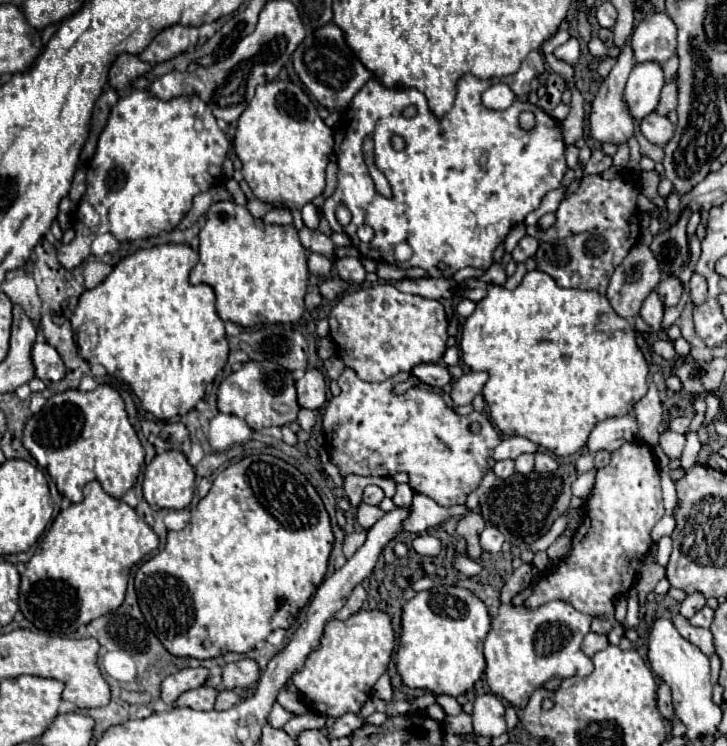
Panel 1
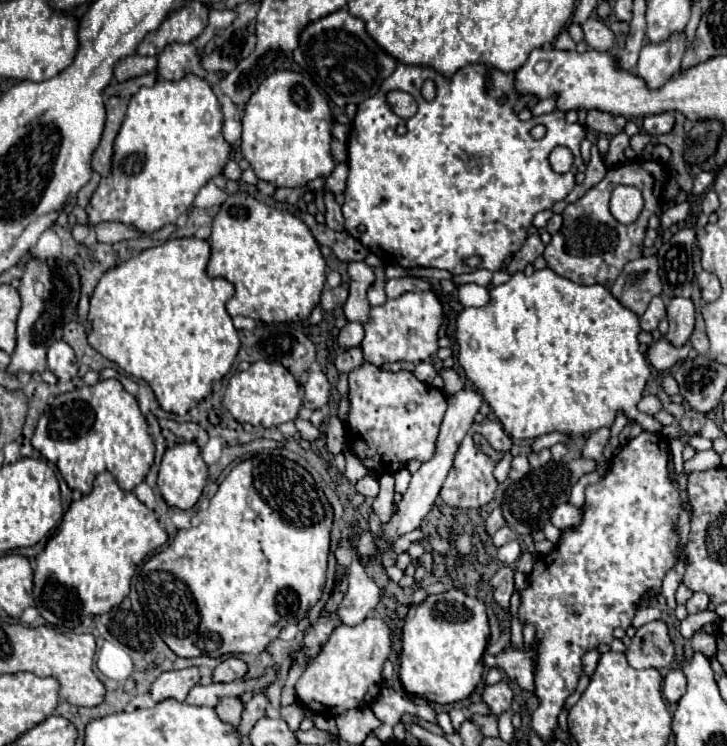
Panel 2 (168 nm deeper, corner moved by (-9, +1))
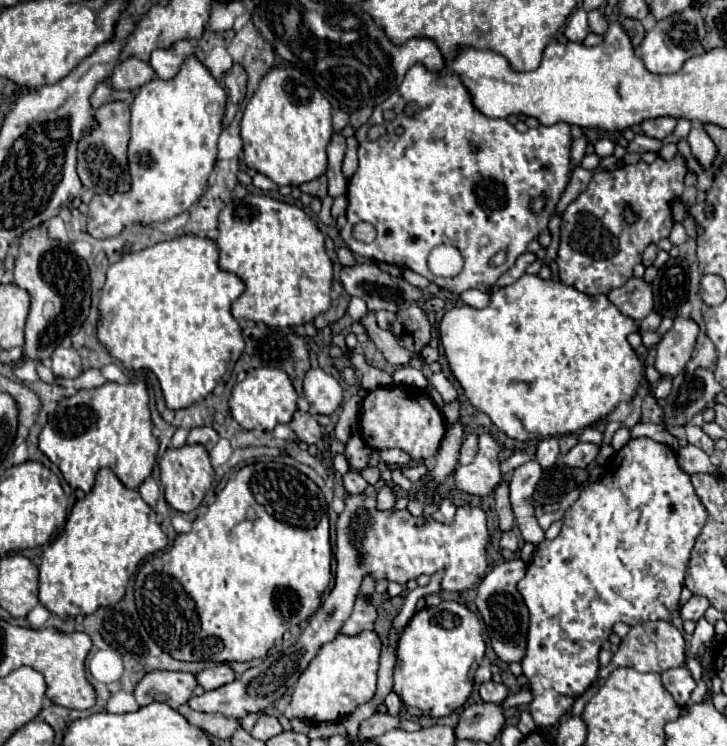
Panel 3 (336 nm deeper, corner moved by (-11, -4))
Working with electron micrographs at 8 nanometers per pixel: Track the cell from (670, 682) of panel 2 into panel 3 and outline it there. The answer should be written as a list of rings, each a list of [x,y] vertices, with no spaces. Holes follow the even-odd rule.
[[[671,668],[671,670],[665,670],[661,674],[661,680],[663,680],[663,686],[665,690],[673,696],[673,700],[683,708],[687,706],[689,698],[691,698],[691,692],[695,688],[695,680],[691,678],[689,670],[687,668]]]

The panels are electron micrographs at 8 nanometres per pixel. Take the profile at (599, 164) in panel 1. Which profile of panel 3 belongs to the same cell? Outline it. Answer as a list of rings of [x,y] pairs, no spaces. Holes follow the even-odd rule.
[[[637,134],[629,146],[627,146],[627,152],[639,152],[639,154],[645,154],[645,152],[659,152],[661,150],[661,140],[655,140],[655,138],[647,138],[645,134]]]

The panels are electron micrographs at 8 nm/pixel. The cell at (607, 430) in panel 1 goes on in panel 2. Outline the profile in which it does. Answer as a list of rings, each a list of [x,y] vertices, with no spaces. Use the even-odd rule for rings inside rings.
[[[599,429],[599,431],[591,433],[583,445],[581,457],[593,459],[597,465],[605,465],[605,457],[601,455],[601,451],[607,445],[607,441],[609,441],[609,429]]]

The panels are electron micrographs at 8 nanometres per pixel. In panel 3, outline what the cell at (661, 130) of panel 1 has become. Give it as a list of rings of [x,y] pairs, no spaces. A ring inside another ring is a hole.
[[[665,116],[665,118],[655,118],[655,120],[645,120],[641,124],[641,130],[651,136],[651,138],[657,138],[657,140],[663,140],[665,136],[669,136],[673,130],[675,130],[675,124],[677,120],[671,118],[671,116]]]

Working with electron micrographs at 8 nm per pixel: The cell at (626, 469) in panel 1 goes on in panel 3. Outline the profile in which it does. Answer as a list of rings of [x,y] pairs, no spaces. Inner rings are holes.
[[[651,438],[629,440],[615,452],[605,476],[583,488],[579,500],[565,512],[561,534],[535,548],[527,574],[517,584],[529,608],[527,650],[521,666],[531,682],[533,700],[529,712],[535,724],[559,724],[575,698],[593,684],[599,670],[601,644],[617,622],[627,620],[629,626],[637,626],[649,620],[671,618],[671,606],[679,602],[683,588],[689,552],[705,520],[707,512],[691,486],[689,474],[677,466],[674,450]]]

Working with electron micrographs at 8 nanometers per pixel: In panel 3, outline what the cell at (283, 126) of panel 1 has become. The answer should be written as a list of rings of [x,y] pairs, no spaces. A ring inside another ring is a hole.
[[[273,68],[259,82],[257,92],[249,100],[241,118],[241,138],[243,138],[243,160],[249,168],[273,180],[277,186],[301,186],[319,178],[327,170],[327,144],[331,142],[331,104],[315,86],[309,74],[297,68]]]

